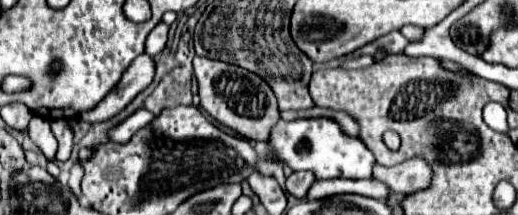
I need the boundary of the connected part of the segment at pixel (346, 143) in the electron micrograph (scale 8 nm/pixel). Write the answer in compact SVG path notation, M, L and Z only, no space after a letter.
M308 118L308 120L294 120L294 122L280 120L272 130L270 146L276 150L278 158L282 158L282 162L286 162L292 170L312 170L316 178L342 178L342 176L344 178L370 178L372 168L376 164L372 152L358 138L346 136L340 130L340 126L328 118Z

